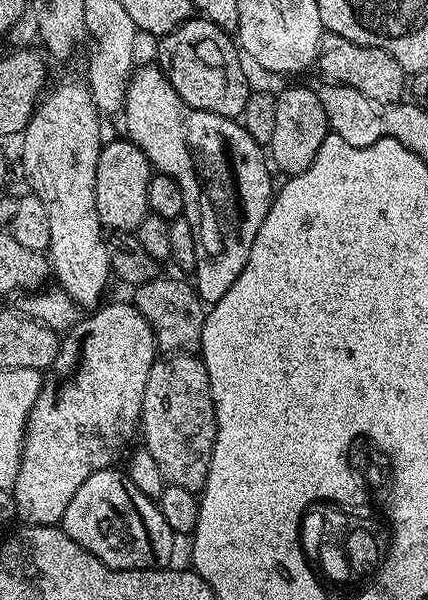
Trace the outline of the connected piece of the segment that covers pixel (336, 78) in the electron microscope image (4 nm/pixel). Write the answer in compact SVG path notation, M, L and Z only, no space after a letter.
M326 32L321 39L321 51L317 54L316 64L326 73L330 82L338 85L349 85L359 91L365 100L385 107L390 103L402 100L401 92L407 89L407 74L399 67L399 63L387 51L367 47L359 43L351 43L351 39L343 39L338 33Z

